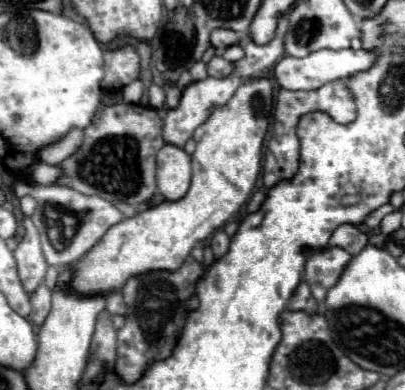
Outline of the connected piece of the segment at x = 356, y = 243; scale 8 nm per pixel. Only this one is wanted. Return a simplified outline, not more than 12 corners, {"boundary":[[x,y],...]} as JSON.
{"boundary":[[351,224],[333,230],[329,246],[351,256],[367,246],[367,236]]}

